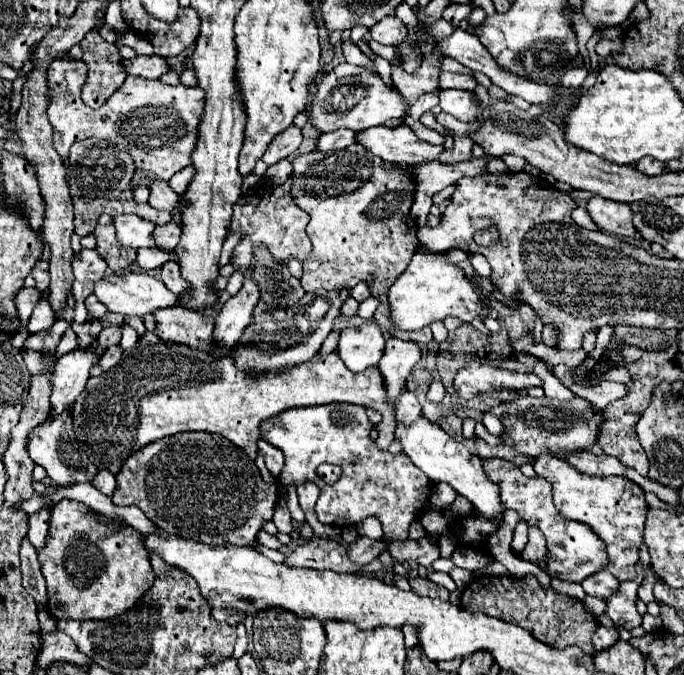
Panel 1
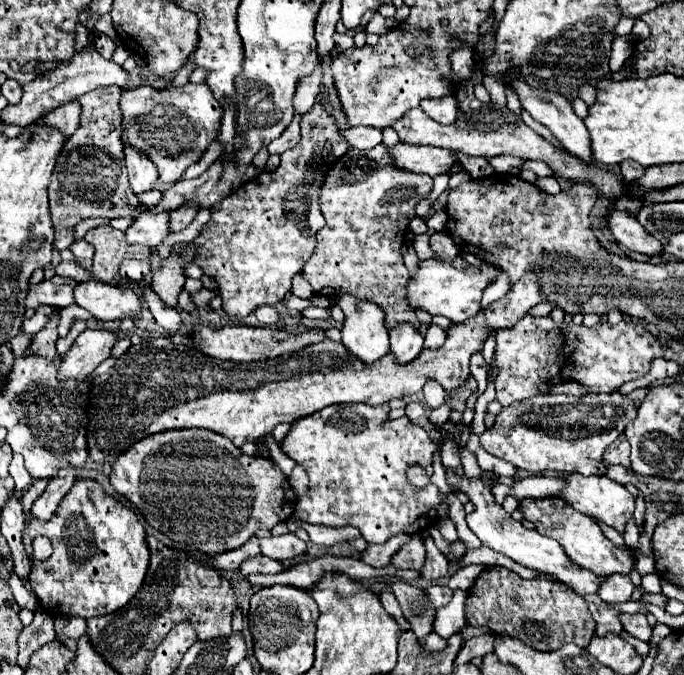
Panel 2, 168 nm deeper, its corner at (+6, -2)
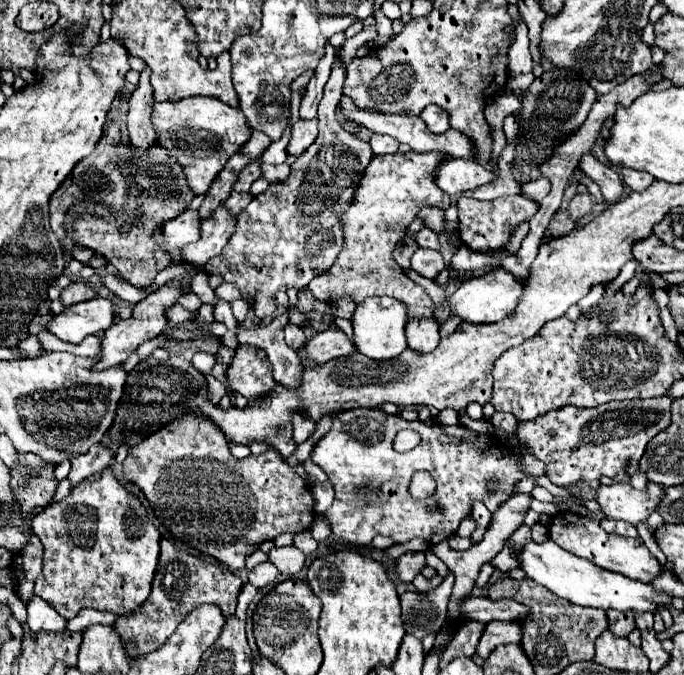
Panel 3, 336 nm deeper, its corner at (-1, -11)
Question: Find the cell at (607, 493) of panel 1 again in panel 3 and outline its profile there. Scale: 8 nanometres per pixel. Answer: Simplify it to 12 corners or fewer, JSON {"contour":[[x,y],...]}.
{"contour":[[648,481],[600,485],[596,501],[608,519],[646,521],[664,497]]}

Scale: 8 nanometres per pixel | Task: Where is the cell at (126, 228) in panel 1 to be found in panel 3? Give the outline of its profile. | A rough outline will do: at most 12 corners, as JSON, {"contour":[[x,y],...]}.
{"contour":[[184,211],[162,229],[164,247],[180,251],[200,239],[198,211]]}

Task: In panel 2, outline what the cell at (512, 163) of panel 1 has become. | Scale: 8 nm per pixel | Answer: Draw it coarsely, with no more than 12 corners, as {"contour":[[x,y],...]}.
{"contour":[[527,160],[520,170],[531,169],[538,177],[553,177],[554,172],[544,162]]}

